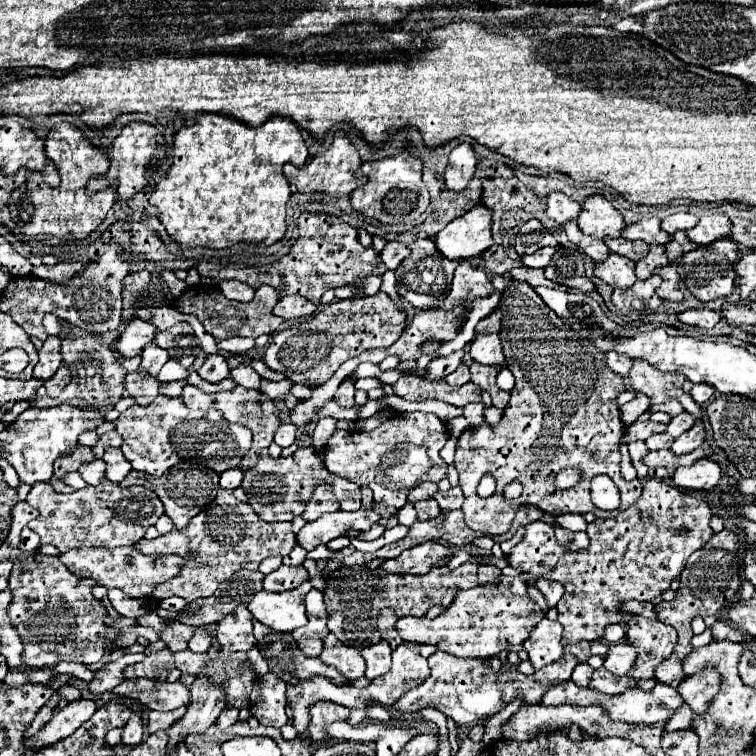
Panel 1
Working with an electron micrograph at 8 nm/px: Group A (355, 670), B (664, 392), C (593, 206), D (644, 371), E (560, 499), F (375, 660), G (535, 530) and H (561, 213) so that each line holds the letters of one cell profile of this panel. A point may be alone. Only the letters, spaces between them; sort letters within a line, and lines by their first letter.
A
B D
C
E
F
G
H

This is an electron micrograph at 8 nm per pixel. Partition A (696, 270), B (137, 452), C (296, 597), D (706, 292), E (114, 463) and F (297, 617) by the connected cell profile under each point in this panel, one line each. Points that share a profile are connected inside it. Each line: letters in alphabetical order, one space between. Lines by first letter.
A D
B
C F
E

